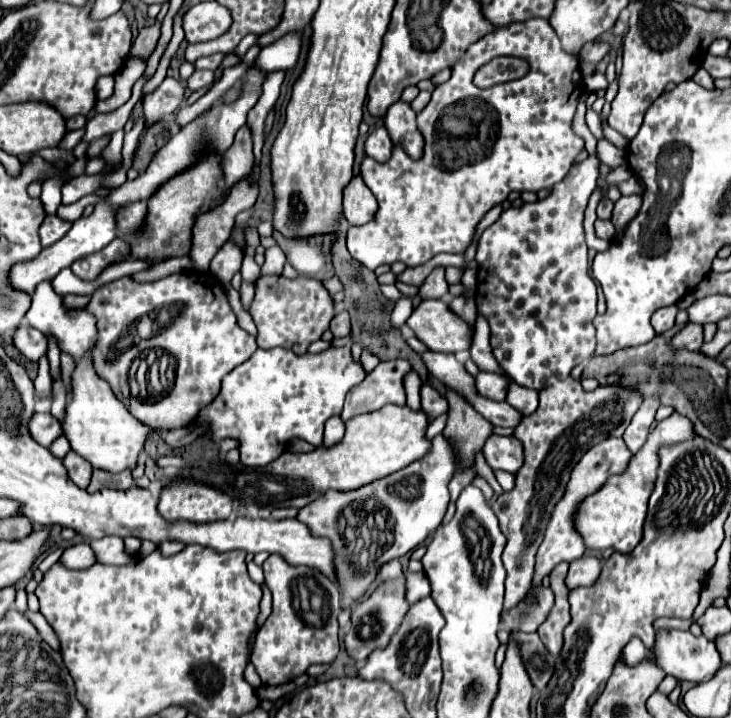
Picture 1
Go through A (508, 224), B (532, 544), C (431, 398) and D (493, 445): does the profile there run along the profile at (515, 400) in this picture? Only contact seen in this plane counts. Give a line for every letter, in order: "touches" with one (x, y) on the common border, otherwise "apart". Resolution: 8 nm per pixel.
A: touches (522, 385)
B: touches (536, 407)
C: apart
D: apart

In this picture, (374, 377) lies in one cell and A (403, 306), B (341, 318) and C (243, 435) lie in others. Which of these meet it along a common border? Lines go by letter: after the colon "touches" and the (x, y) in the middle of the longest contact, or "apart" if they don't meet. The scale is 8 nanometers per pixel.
A: apart
B: apart
C: touches (349, 391)

